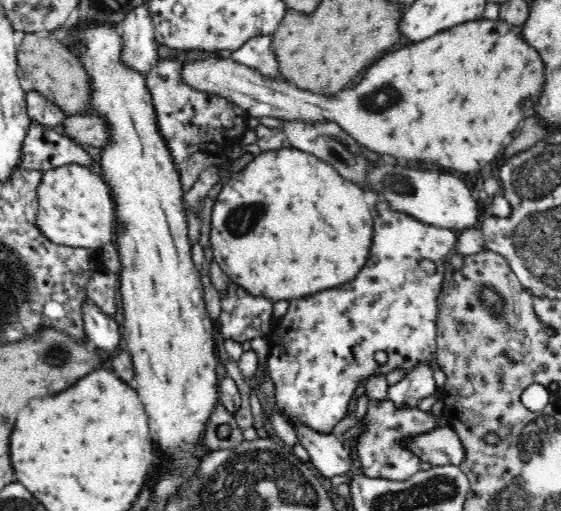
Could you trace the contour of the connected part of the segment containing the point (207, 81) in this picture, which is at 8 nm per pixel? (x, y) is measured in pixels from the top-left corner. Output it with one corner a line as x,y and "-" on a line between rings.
483,17
467,21
465,25
455,25
453,29
445,29
445,33
437,33
437,37
431,37
429,41
419,41
385,55
381,61
367,69
365,77
355,89
341,91
337,97
325,97
297,89
289,83
265,78
257,70
231,58
215,56
196,62
183,62
182,79
193,89
219,93
227,102
242,107
249,116
275,117
278,120
335,120
341,129
361,145
369,147
370,151
405,157
417,163
437,163
437,167
447,171
471,173
497,157
497,153
503,149
503,143
507,143
511,133
525,119
525,107
531,107
531,103
539,99
545,85
541,57
533,47
527,45
524,37
517,37
520,33
521,28
500,18
492,20

